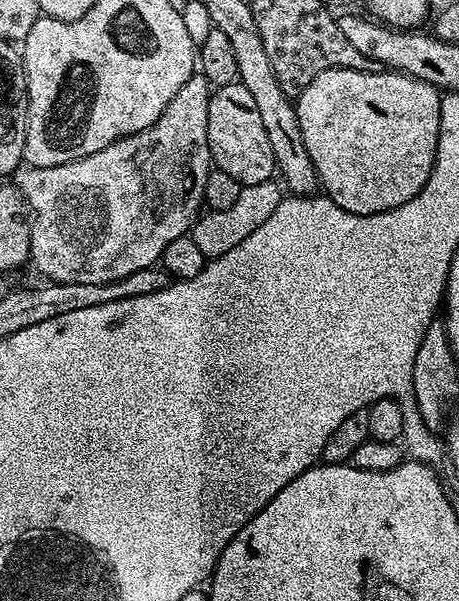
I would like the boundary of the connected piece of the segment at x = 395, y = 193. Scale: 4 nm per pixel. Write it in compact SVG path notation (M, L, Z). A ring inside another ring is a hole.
M335 68L327 72L319 72L315 76L315 80L311 80L311 84L307 84L307 88L303 88L296 95L295 105L299 120L299 132L303 132L303 144L307 148L307 156L311 156L311 164L315 164L317 180L324 197L339 204L339 208L343 208L347 212L355 212L359 216L371 216L407 204L407 200L411 200L411 196L418 194L423 188L423 184L427 184L427 180L431 176L431 168L435 164L437 145L439 144L442 97L442 91L438 90L436 86L406 74L399 74L395 70L378 68L376 72L359 72L358 70Z

